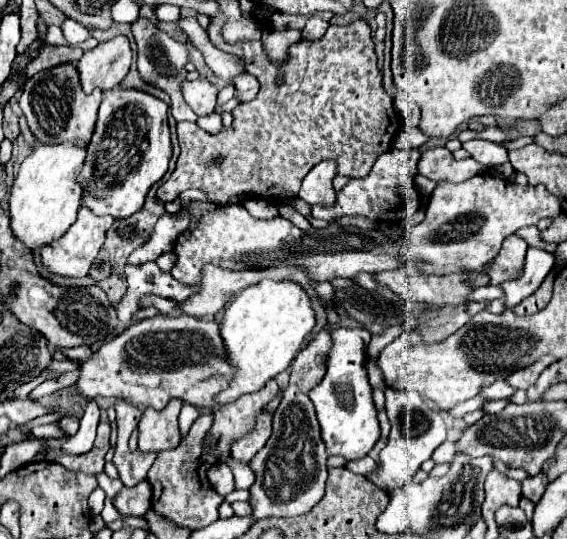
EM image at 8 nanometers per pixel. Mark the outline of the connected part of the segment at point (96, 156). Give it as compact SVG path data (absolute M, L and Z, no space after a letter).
M115 88L103 94L81 170L81 206L89 206L93 214L113 216L115 220L141 210L149 188L163 178L171 158L167 110L165 102L139 90Z

